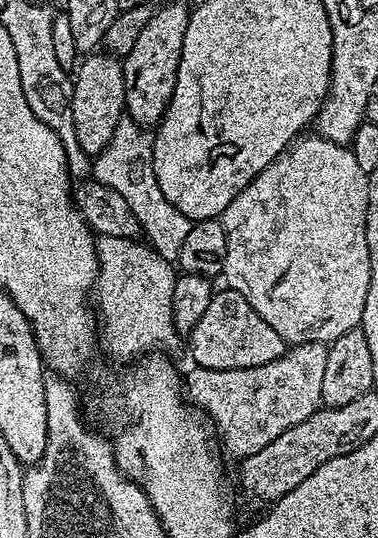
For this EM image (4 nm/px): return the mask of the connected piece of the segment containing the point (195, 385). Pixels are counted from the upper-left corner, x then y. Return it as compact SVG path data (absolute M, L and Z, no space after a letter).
M311 341L287 348L283 356L274 359L274 363L262 363L262 367L242 367L230 371L192 367L188 377L186 373L186 397L214 426L222 449L224 444L223 452L243 459L261 451L278 435L321 408L327 354L325 342Z

